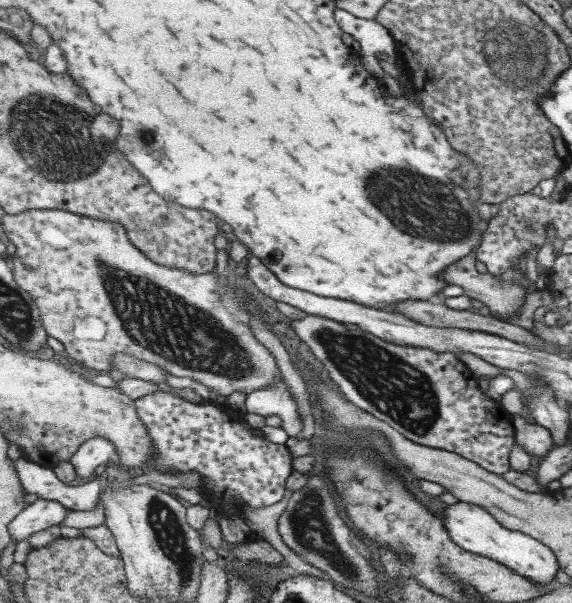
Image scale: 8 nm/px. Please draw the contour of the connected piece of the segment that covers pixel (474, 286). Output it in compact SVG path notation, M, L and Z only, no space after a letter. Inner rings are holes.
M473 248L469 255L445 268L445 272L441 274L441 277L447 285L455 284L455 286L462 288L463 295L482 302L483 305L489 308L490 312L495 312L494 314L502 321L518 316L518 313L515 313L517 308L525 304L526 291L524 286L520 282L513 282L508 277L504 277L503 281L499 282L487 272L477 273L474 266L476 263L475 250L476 248Z

